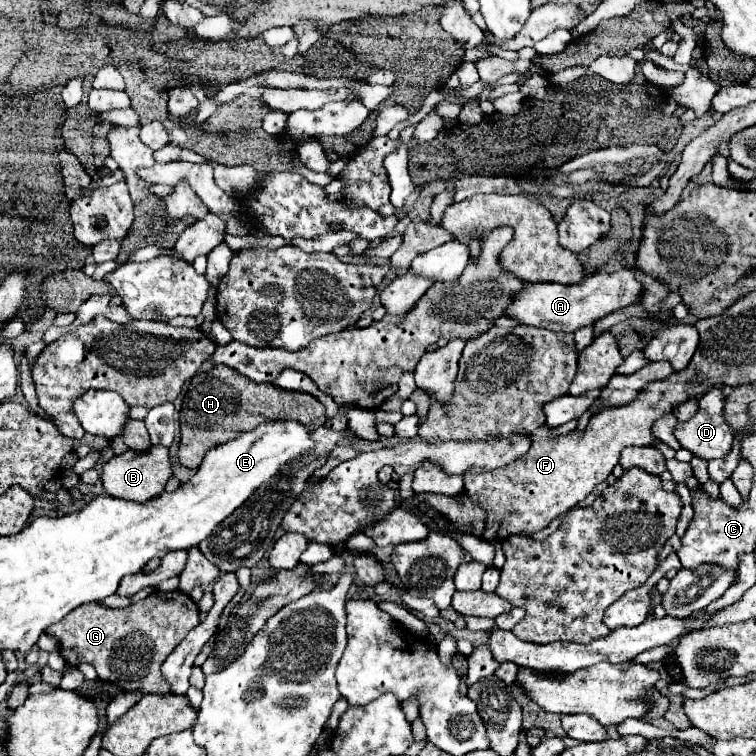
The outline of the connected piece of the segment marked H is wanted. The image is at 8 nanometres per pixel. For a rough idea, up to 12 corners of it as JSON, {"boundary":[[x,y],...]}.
{"boundary":[[217,364],[191,378],[179,462],[261,422],[291,418],[311,432],[323,404]]}

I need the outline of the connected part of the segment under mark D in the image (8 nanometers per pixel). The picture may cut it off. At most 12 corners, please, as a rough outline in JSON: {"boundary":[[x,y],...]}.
{"boundary":[[721,388],[699,398],[697,412],[673,434],[703,460],[725,458],[733,432]]}

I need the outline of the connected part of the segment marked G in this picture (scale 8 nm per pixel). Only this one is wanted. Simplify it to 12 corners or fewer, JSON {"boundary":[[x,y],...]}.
{"boundary":[[153,592],[95,602],[47,628],[65,662],[125,692],[169,694],[159,668],[199,624],[195,602]]}

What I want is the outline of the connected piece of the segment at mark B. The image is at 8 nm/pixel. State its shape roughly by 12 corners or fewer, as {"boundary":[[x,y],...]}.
{"boundary":[[167,448],[107,460],[109,496],[145,502],[171,478]]}

